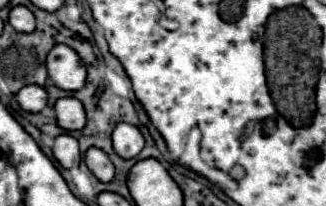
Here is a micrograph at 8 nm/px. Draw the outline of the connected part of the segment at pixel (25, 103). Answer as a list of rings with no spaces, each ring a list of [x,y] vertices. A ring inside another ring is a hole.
[[[30,84],[30,86],[24,86],[16,94],[16,100],[18,100],[18,104],[24,110],[28,110],[28,112],[40,112],[46,106],[46,102],[48,102],[48,92],[42,86]]]

